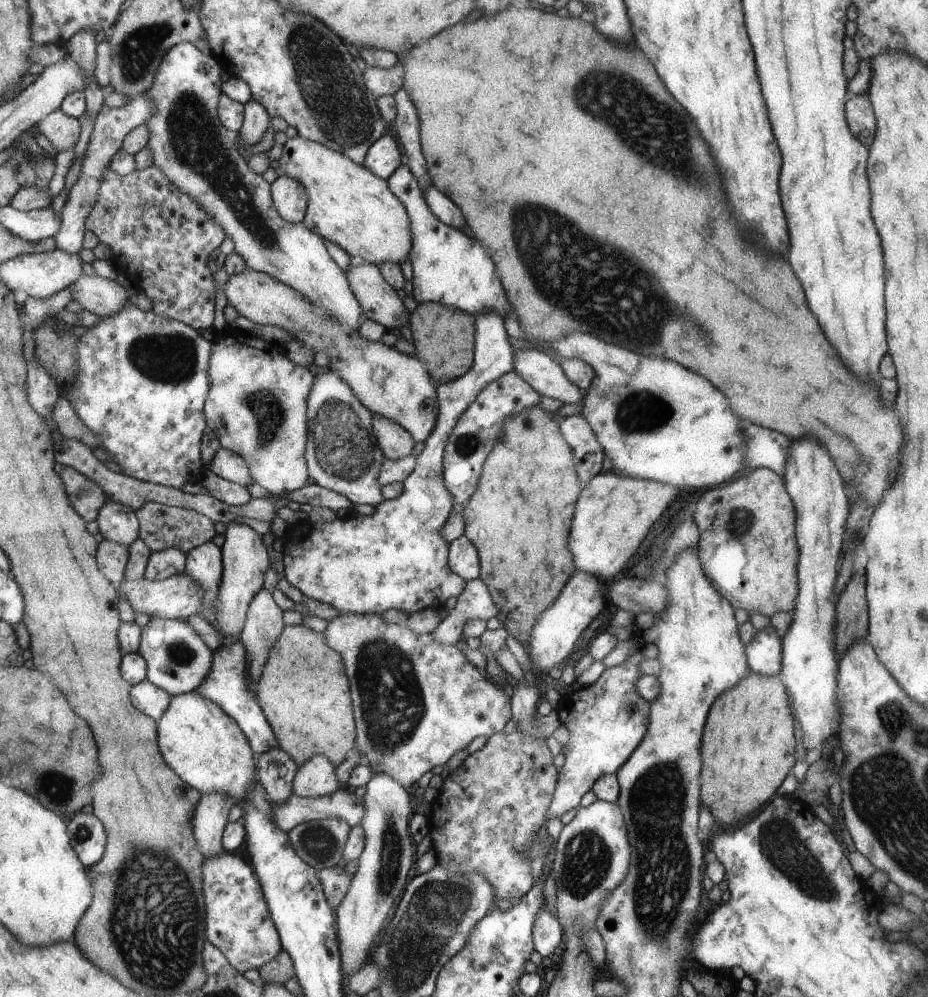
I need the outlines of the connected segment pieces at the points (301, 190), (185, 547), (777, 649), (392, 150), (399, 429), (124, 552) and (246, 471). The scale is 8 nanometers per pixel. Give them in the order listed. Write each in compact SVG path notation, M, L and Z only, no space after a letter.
M279 175L271 183L271 198L279 213L291 223L302 223L306 216L307 190L288 175Z
M147 502L138 510L139 538L152 552L163 551L170 547L179 548L184 554L201 544L212 541L219 526L211 518L192 509L175 507L159 502Z
M770 625L747 644L747 663L752 672L768 677L781 676L783 645L775 628Z
M384 135L368 150L363 165L380 178L387 179L399 168L400 156L402 152L396 140L392 136Z
M374 414L372 422L374 423L375 435L379 445L389 461L397 461L412 454L417 442L403 426Z
M112 541L98 545L99 570L112 582L121 583L125 579L126 568L130 562L130 548Z
M224 447L218 449L209 469L223 479L241 484L243 487L249 487L255 482L247 459L243 455L226 450Z

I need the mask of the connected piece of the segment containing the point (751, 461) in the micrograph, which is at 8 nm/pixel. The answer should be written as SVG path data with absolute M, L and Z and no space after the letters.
M744 422L747 435L746 471L766 467L782 476L790 458L792 440L780 431Z

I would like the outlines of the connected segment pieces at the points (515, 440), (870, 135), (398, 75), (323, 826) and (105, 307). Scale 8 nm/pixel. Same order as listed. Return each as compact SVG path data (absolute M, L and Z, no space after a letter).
M540 404L514 413L503 426L503 437L489 452L483 464L479 489L470 501L464 504L465 534L479 553L482 579L488 587L494 604L499 608L497 618L510 640L529 646L532 629L539 616L556 601L566 588L567 581L576 571L575 558L568 550L570 526L574 518L574 504L582 496L576 458L570 444L558 432L558 424L550 420Z
M868 93L850 95L846 102L847 125L855 137L870 146L878 132L874 107Z
M398 62L389 69L368 67L363 72L363 78L373 95L393 96L403 88L404 66L402 62Z
M330 817L299 824L287 833L300 858L308 866L322 870L342 860L351 827L344 819Z
M82 273L70 286L73 300L82 304L84 309L102 317L119 313L129 300L126 288L113 280Z

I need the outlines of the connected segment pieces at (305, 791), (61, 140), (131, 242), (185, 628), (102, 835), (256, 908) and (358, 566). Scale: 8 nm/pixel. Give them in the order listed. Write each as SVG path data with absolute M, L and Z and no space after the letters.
M316 755L299 766L293 794L300 798L326 797L342 788L336 766L324 755Z
M60 109L51 112L37 126L57 154L72 149L80 136L80 121L65 115Z
M158 167L135 169L120 176L112 170L101 179L96 204L88 215L85 228L96 234L99 242L110 246L112 259L118 263L118 269L129 278L143 278L134 285L139 293L150 298L154 311L170 320L186 323L200 332L214 328L214 296L216 286L212 272L208 270L208 254L224 242L224 230L195 200L172 184Z
M152 617L144 626L139 642L138 653L147 661L146 680L155 683L168 694L179 695L198 690L214 662L214 651L208 648L186 619Z
M76 813L68 821L70 844L80 862L85 866L95 865L106 846L106 830L94 814Z
M226 852L204 859L202 872L204 894L208 894L208 942L241 973L270 962L283 948L253 868Z
M492 311L491 313L480 313L475 316L475 350L474 350L474 364L471 366L471 369L468 370L466 374L463 374L462 377L457 378L455 381L448 381L445 383L440 383L438 388L439 391L439 418L438 422L431 434L430 437L426 440L426 446L423 449L422 453L417 456L416 468L412 471L412 474L405 478L402 482L403 491L393 499L384 499L382 504L375 506L375 512L366 515L358 515L351 513L345 518L336 517L334 520L323 522L320 524L314 525L294 525L289 533L285 535L285 540L283 547L279 553L279 566L281 575L294 586L302 592L303 596L310 600L311 605L314 602L318 601L334 608L337 608L341 613L356 613L356 614L366 614L372 613L381 615L386 610L390 608L396 608L396 610L402 610L402 612L407 612L412 614L415 612L420 612L421 610L426 610L427 608L433 608L435 611L444 606L445 602L450 598L457 598L459 594L463 593L463 590L466 588L466 580L460 578L459 574L456 574L450 567L450 543L447 539L444 538L443 528L447 524L448 518L451 517L452 508L454 508L455 497L448 490L446 482L443 477L443 456L447 446L448 439L451 437L453 428L456 426L456 423L459 421L460 415L476 400L476 397L483 392L484 387L488 386L492 381L498 380L498 378L504 376L515 370L515 353L516 350L510 345L508 333L504 329L503 318L496 312Z

